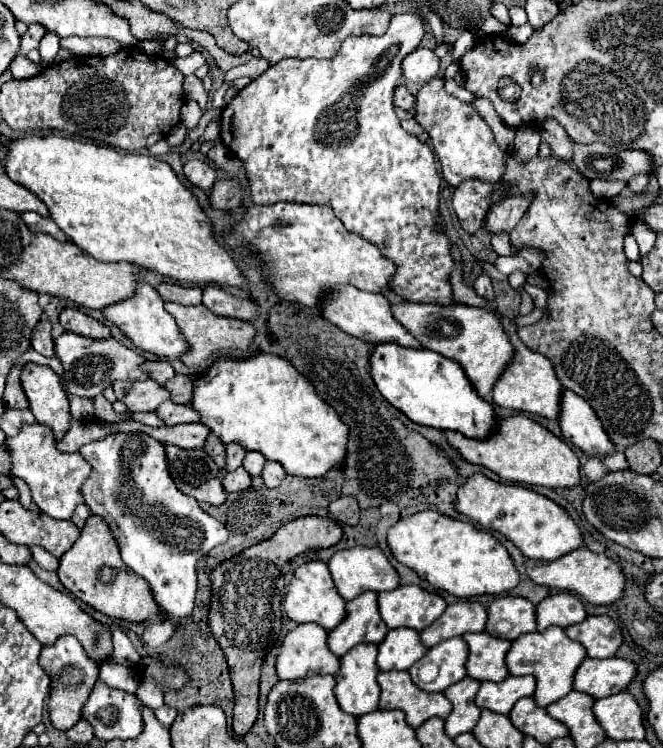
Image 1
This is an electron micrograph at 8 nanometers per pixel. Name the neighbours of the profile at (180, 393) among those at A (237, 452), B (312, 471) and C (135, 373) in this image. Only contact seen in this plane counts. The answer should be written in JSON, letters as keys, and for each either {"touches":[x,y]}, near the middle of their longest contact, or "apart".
{"A":"apart","B":{"touches":[192,390]},"C":"apart"}

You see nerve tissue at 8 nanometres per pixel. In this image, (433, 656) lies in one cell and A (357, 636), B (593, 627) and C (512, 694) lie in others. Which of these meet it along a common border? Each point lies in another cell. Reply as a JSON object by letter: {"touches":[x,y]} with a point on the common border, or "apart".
{"A":"apart","B":"apart","C":"apart"}

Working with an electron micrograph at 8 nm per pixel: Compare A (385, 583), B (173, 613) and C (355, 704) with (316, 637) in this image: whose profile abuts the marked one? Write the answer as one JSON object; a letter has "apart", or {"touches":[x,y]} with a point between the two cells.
{"A":"apart","B":"apart","C":{"touches":[339,667]}}

